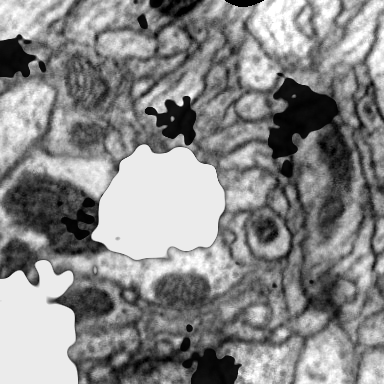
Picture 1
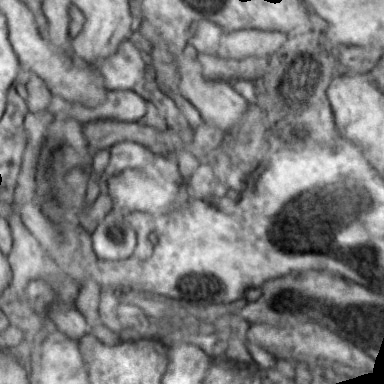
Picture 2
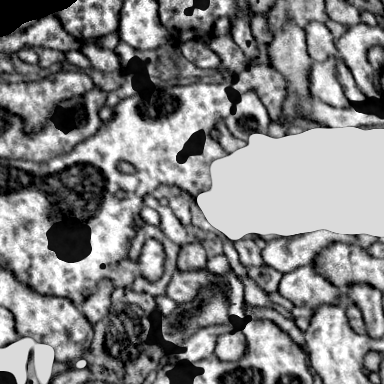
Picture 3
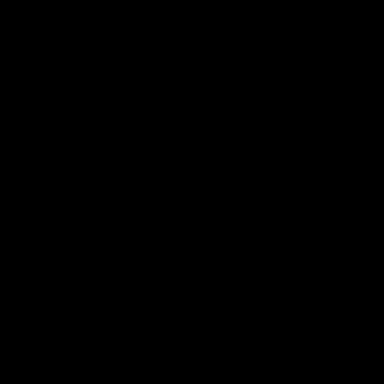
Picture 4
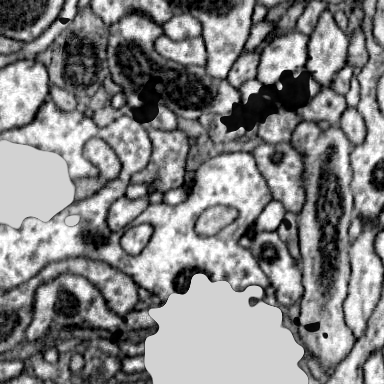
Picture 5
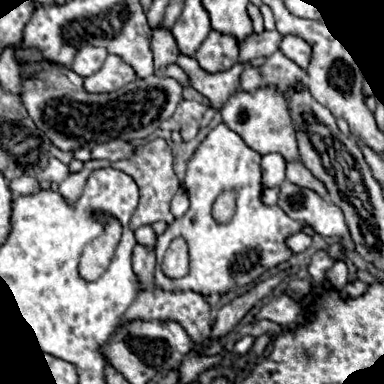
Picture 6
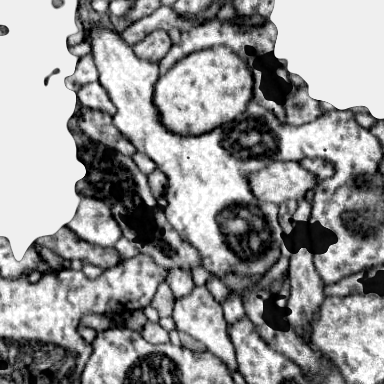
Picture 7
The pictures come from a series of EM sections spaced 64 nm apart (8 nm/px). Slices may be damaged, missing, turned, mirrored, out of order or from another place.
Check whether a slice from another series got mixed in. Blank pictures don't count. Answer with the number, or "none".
7

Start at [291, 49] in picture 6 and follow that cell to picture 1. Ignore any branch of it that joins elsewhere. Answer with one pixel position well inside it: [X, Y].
[345, 84]

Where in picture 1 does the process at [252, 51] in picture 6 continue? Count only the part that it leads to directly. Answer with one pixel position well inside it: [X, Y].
[252, 107]

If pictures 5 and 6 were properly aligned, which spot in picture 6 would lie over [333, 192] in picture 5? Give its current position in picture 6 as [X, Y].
[308, 112]

